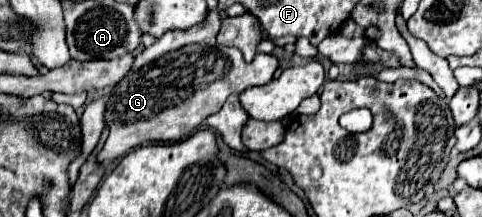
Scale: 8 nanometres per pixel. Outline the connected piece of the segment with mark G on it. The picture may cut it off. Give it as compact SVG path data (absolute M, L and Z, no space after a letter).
M185 45L177 51L171 51L153 63L143 65L141 69L129 71L127 77L123 77L111 91L105 103L105 125L109 127L109 137L103 145L103 149L97 153L99 163L115 161L117 157L125 155L133 147L145 145L145 143L175 143L183 137L189 137L209 115L217 113L225 99L233 93L241 93L247 87L259 87L267 85L273 79L273 73L277 69L277 59L273 55L257 53L253 63L245 63L243 55L235 47L225 45Z

